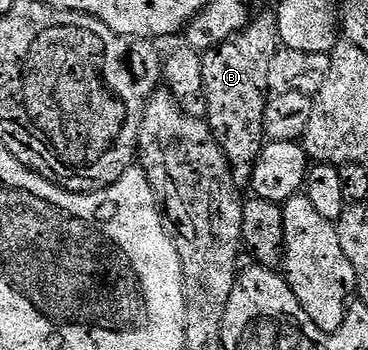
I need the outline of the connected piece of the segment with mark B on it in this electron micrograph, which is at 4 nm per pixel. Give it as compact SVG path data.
M252 18L241 31L227 38L224 43L216 43L210 51L202 52L203 64L203 96L207 102L205 122L211 128L211 134L221 145L225 145L225 154L230 166L246 168L253 159L253 149L247 144L247 135L243 131L235 131L238 127L251 127L260 122L261 100L265 87L265 68L271 55L277 50L277 32L272 20Z

